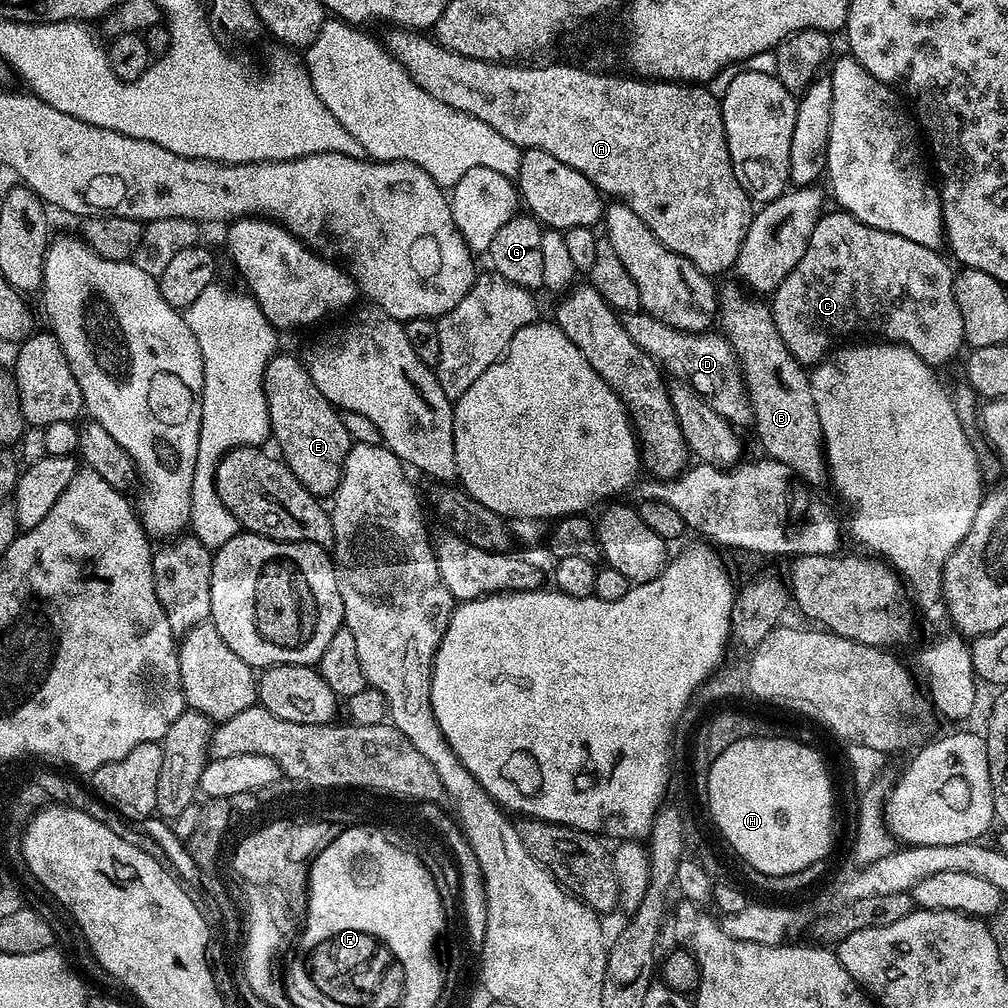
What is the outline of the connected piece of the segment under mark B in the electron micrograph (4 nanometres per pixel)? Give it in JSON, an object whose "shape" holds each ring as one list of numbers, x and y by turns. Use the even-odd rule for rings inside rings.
{"shape":[[743,287,728,288,719,293,718,296,718,324,721,324,722,335,728,341,728,345,734,350,737,365,744,378,744,388,748,391,748,401,752,407,752,424,756,428,756,436,760,439,760,444,765,448,767,455,773,460,784,463,789,470,797,477,804,479,808,484,825,483,828,480,828,462,824,458,824,435,822,434,822,426,818,422,818,410,814,406,814,394,812,393,812,382,809,373,806,371,805,365,799,364,798,361,790,354,790,350,786,350,786,344,782,342,782,338,778,334,778,326,774,326,774,318,772,317,772,309,763,299,757,298,755,295,749,294]]}

